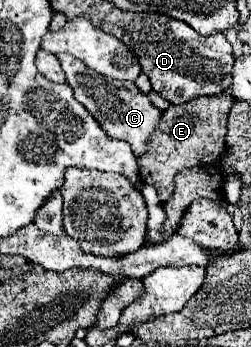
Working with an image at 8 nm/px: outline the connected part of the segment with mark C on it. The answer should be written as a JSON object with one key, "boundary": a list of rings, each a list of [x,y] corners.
{"boundary":[[[57,54],[57,58],[61,62],[61,68],[67,74],[67,84],[75,92],[75,100],[81,102],[93,114],[93,118],[97,118],[101,128],[111,138],[129,142],[135,156],[141,156],[147,150],[147,140],[157,128],[157,122],[161,118],[161,112],[151,104],[151,100],[145,94],[141,94],[133,82],[117,82],[117,80],[105,78],[89,70],[85,64],[81,64],[77,58],[69,54]]]}

